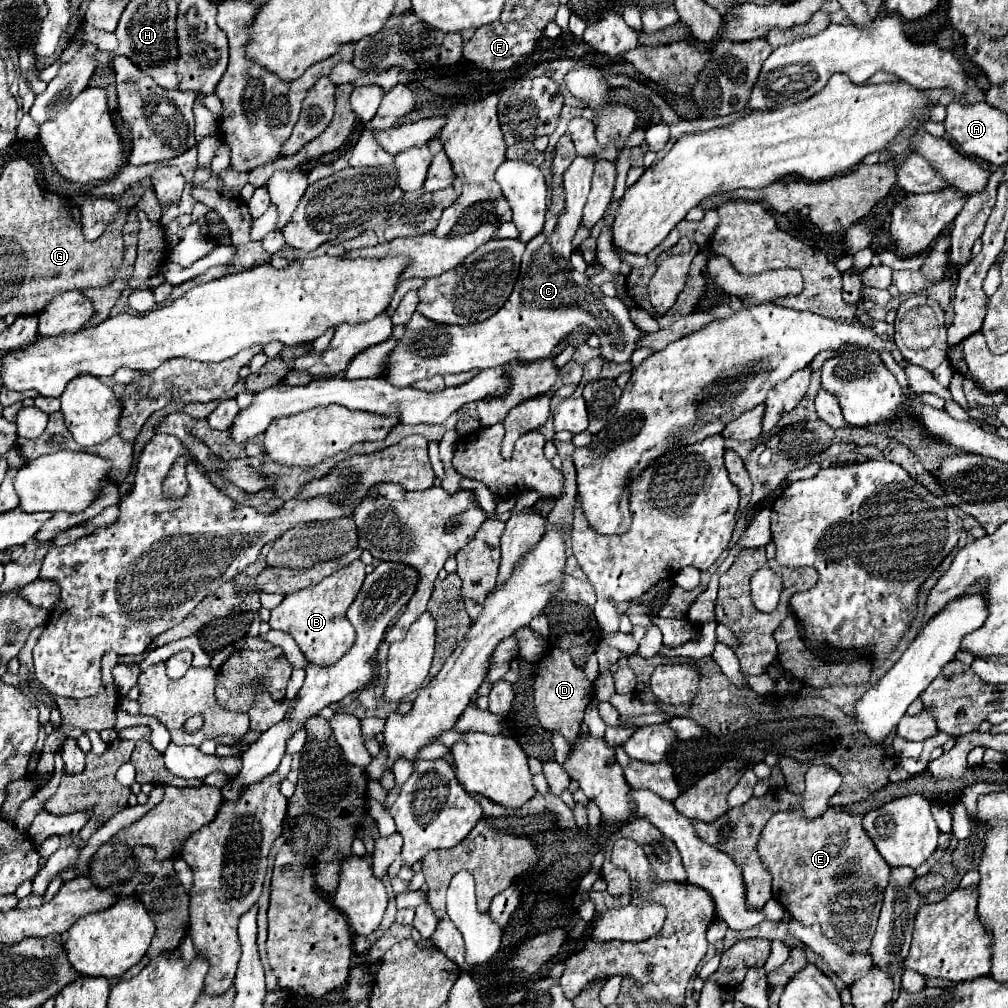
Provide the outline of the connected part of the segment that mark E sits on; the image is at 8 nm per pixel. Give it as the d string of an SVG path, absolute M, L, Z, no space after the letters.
M829 808L821 818L809 821L801 818L801 814L795 810L777 812L761 834L759 856L763 858L763 864L771 868L775 898L795 920L801 920L801 924L821 924L825 934L849 948L849 952L869 950L869 940L873 938L879 910L883 906L885 888L891 880L891 866L879 856L873 840L863 830L863 814L835 812Z

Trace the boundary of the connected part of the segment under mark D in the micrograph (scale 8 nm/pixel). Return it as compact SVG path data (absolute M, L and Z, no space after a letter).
M561 648L547 650L545 658L539 662L539 676L535 680L535 712L543 728L549 732L559 732L567 742L573 742L579 736L585 706L593 696L593 682L589 682L585 678L585 672L573 664L569 652Z

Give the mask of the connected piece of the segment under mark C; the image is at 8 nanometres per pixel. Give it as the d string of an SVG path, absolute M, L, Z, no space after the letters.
M577 156L573 160L573 164L569 166L569 170L565 172L565 178L563 178L565 180L565 210L561 212L553 234L535 236L527 244L525 254L523 254L523 262L521 262L521 276L517 278L517 284L515 284L509 300L503 304L503 308L495 316L491 316L489 320L485 320L481 324L473 324L473 326L435 324L435 322L427 320L425 316L421 316L419 312L415 312L405 326L405 334L397 340L397 346L385 358L383 374L385 374L385 380L389 384L393 384L397 388L405 388L417 380L425 380L425 378L431 378L435 374L459 374L459 372L469 372L473 368L485 370L485 368L493 368L493 364L505 364L505 362L513 362L513 360L519 360L519 362L543 360L551 354L551 350L563 338L567 338L571 332L575 332L581 326L589 328L591 332L595 332L599 336L601 356L605 360L629 362L631 354L637 350L637 342L643 338L643 330L639 330L635 326L635 322L631 320L629 308L623 304L623 300L607 298L599 286L589 286L587 276L573 274L573 268L569 264L569 258L573 254L571 242L573 242L575 232L581 224L581 210L587 202L593 166L595 166L595 162L591 158Z

